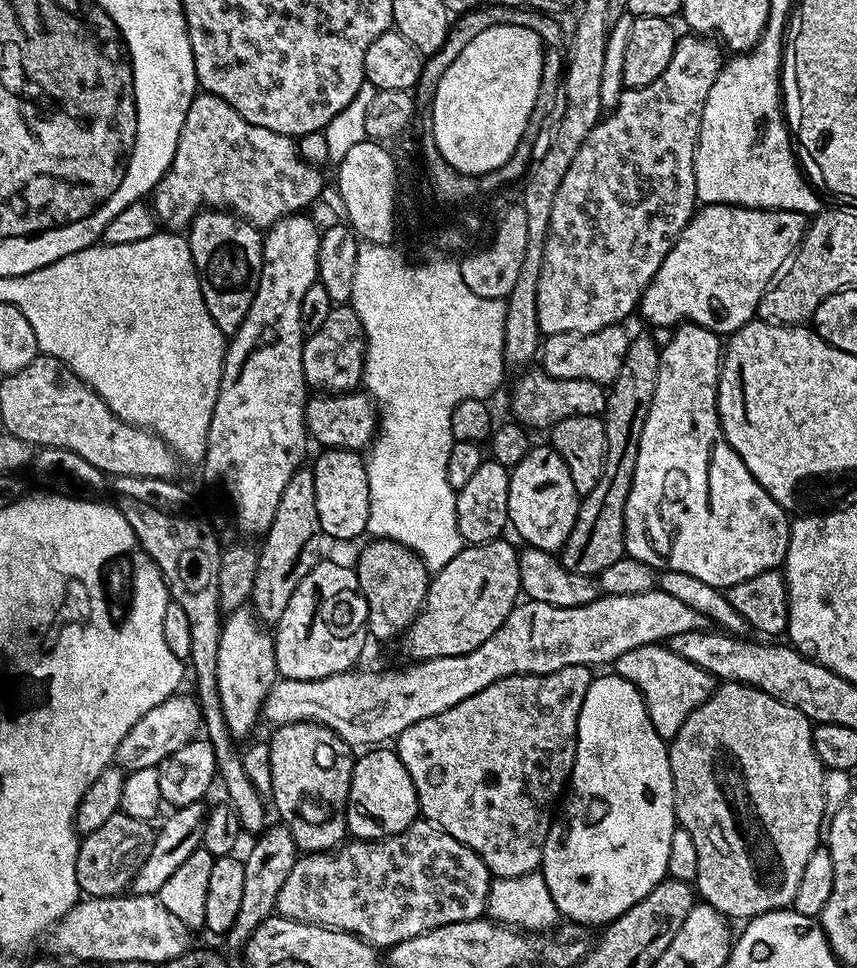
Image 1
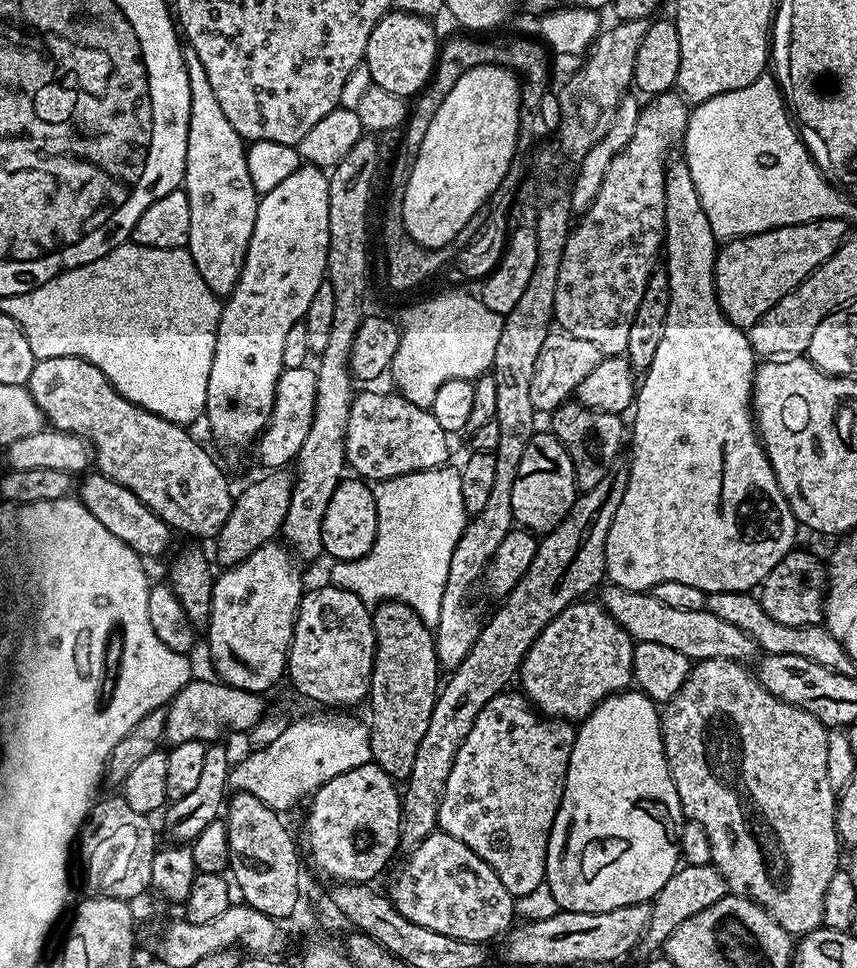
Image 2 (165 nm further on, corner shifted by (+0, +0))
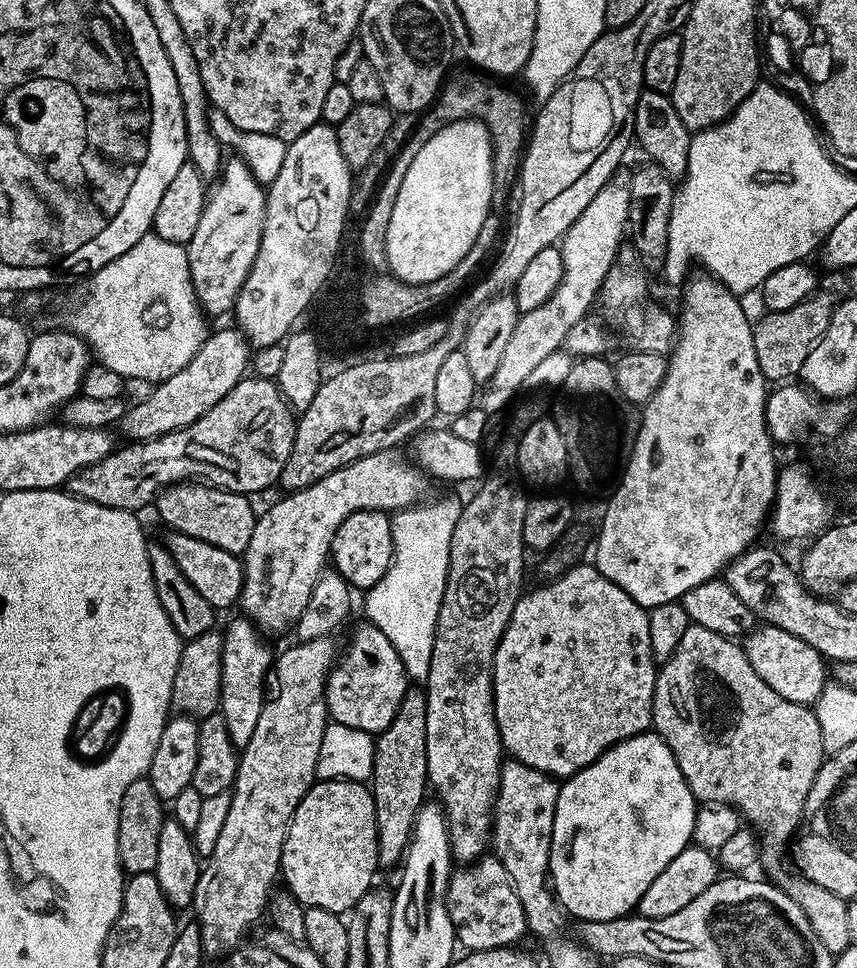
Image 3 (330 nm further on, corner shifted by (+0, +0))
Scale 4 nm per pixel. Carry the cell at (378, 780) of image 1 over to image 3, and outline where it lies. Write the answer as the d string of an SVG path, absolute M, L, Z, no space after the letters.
M348 779L313 784L294 810L280 855L280 876L290 896L304 908L347 914L373 887L379 862L371 787Z

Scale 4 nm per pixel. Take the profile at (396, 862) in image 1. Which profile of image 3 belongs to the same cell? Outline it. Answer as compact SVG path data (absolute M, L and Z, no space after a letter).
M485 854L479 860L460 866L448 879L448 913L456 928L456 938L468 952L519 945L528 932L526 914L518 894L506 874L506 866L495 855Z

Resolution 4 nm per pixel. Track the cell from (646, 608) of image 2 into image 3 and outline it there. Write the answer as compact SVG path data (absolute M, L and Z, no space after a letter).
M761 623L743 637L742 647L746 658L750 658L750 666L754 666L758 673L758 678L762 678L762 682L766 682L774 694L782 694L786 702L815 705L830 672L824 669L824 657L818 654L818 650L814 650L814 646L810 646L810 642L802 642L802 638L794 638L794 634L773 624Z

